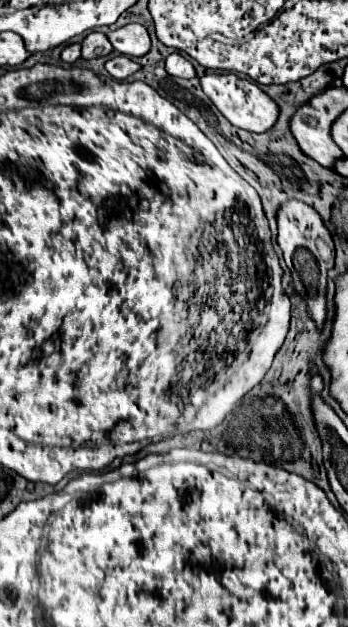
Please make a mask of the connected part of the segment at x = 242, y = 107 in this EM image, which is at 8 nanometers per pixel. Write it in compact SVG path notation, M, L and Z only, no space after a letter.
M205 74L201 78L201 86L215 108L237 128L261 134L271 130L271 126L275 126L279 118L279 106L275 104L275 100L269 98L255 82L239 78L237 74Z

